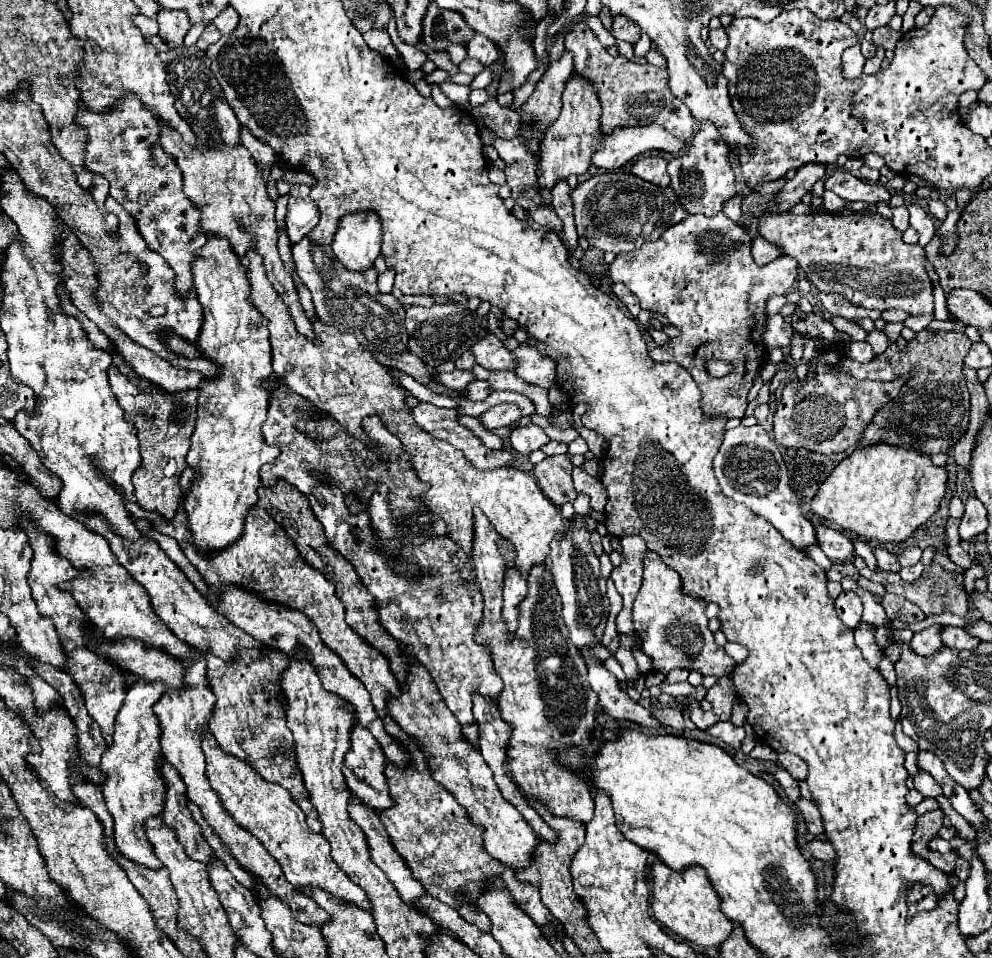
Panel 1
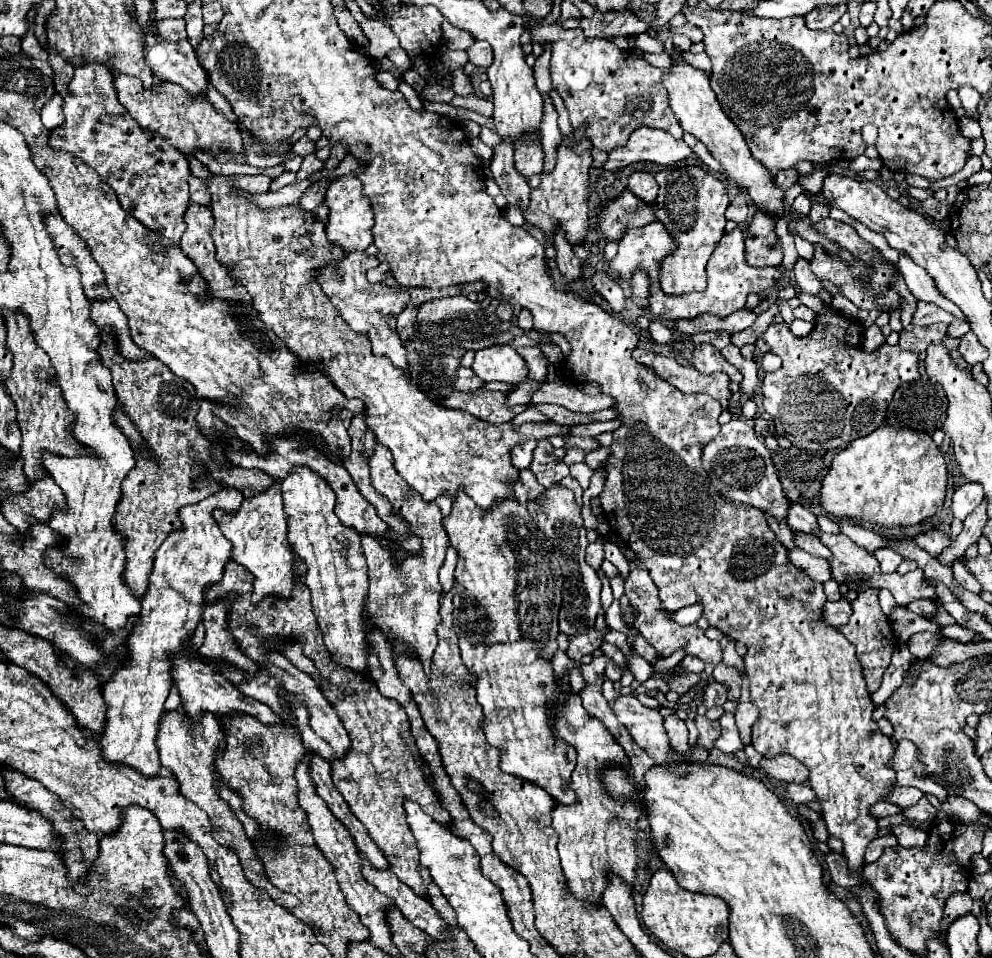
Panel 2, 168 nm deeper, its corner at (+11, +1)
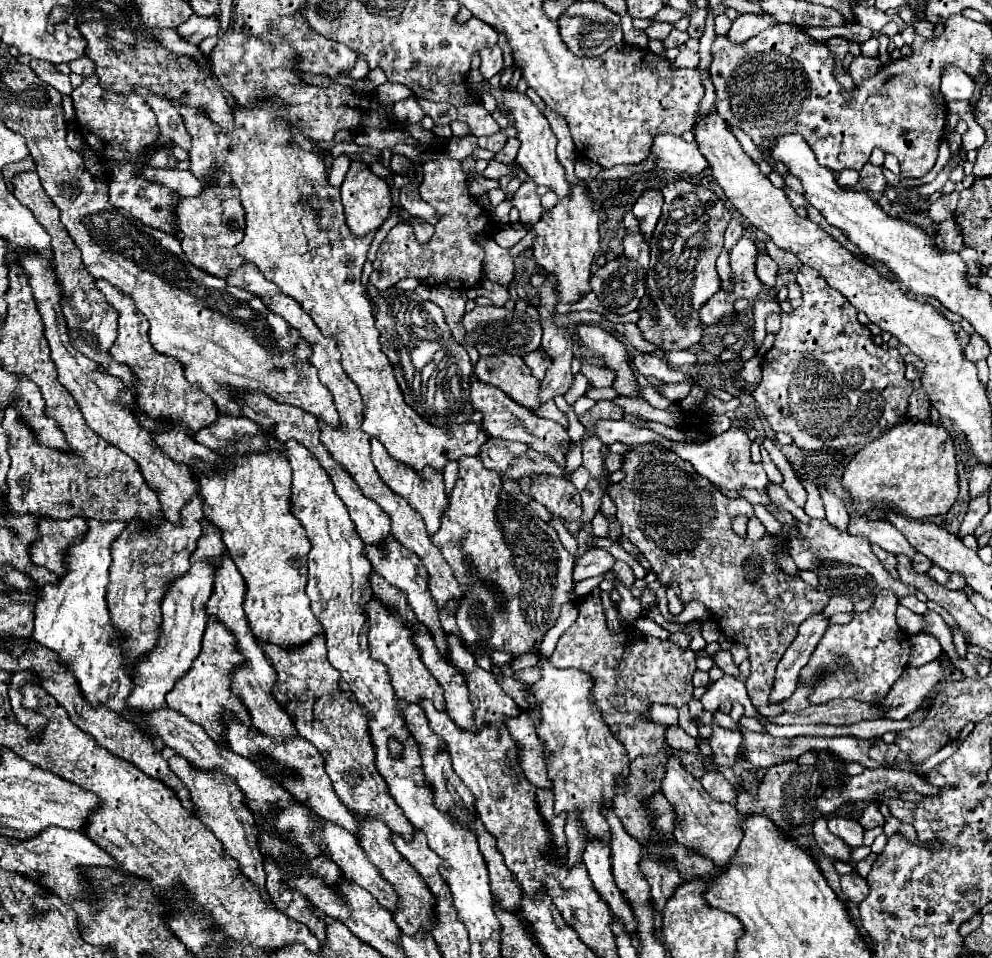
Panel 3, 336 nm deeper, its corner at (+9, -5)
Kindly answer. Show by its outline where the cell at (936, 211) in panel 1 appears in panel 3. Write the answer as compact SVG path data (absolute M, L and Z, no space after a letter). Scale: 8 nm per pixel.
M954 191L954 193L942 195L938 201L934 201L932 207L930 207L930 219L932 219L932 221L944 221L944 219L950 219L950 217L954 215L958 197L960 197L958 191Z

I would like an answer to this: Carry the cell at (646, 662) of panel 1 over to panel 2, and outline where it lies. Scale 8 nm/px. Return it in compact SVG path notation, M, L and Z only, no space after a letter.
M683 649L676 651L673 655L668 658L659 658L653 666L653 670L662 671L665 669L674 668L684 657L686 652Z

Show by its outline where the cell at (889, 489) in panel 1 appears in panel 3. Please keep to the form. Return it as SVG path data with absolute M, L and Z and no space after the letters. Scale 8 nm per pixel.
M924 421L898 423L854 455L844 471L842 485L854 497L860 511L888 503L910 519L942 515L958 497L954 441L942 425Z

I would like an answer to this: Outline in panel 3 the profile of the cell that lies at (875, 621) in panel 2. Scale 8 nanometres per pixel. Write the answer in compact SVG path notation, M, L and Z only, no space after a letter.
M882 589L868 611L854 613L848 625L832 625L826 629L820 645L810 661L800 671L800 681L812 685L812 705L822 705L833 699L856 699L876 703L888 695L910 657L910 637L896 623L898 597L892 589Z

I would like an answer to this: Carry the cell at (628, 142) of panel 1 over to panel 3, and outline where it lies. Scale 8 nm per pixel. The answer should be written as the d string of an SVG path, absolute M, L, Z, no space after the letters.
M658 135L650 153L658 157L658 169L672 169L686 175L698 175L708 167L708 161L700 153L698 143L686 143L678 135Z

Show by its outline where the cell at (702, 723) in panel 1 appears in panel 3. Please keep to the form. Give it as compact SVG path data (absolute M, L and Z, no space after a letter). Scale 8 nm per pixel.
M714 727L714 733L710 737L710 747L714 751L714 763L732 767L740 759L742 751L742 733L740 731L728 731L722 727Z

